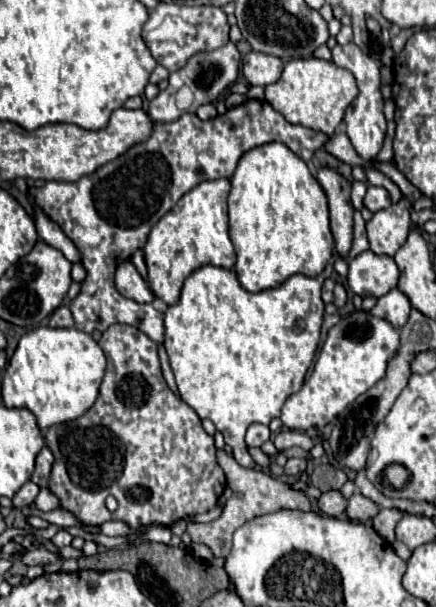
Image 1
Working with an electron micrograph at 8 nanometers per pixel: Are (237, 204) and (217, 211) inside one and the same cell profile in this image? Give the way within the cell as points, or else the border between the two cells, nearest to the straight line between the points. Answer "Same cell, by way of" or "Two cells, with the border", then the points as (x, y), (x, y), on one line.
Two cells, with the border (229, 179), (231, 190), (227, 199), (229, 219), (228, 231), (230, 240), (234, 245), (234, 250), (237, 256), (237, 262), (233, 269)

